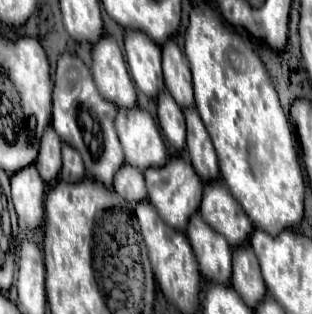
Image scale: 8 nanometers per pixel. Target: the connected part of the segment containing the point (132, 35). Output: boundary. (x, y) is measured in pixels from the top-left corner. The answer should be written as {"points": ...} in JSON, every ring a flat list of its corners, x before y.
{"points":[[126,31,124,51,130,75,138,89,148,97,158,97,162,89,158,83,162,79,162,49,142,31]]}

